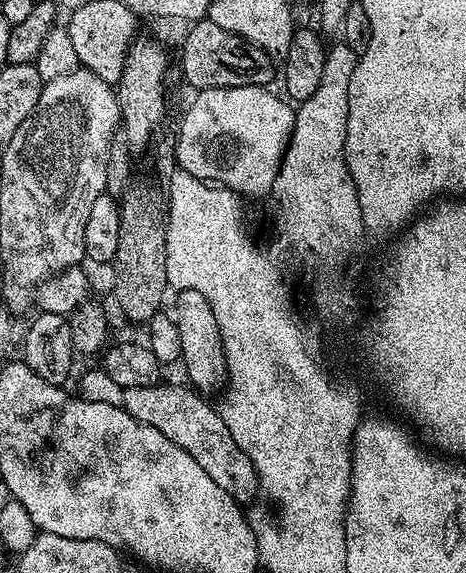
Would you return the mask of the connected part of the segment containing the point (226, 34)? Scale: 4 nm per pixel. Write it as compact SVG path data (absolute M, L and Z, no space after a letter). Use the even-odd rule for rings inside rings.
M204 18L194 21L190 25L187 37L183 40L183 76L192 84L192 89L202 90L205 88L232 88L233 86L260 86L270 85L271 79L276 79L277 64L267 52L258 48L255 44L217 26L211 19Z

